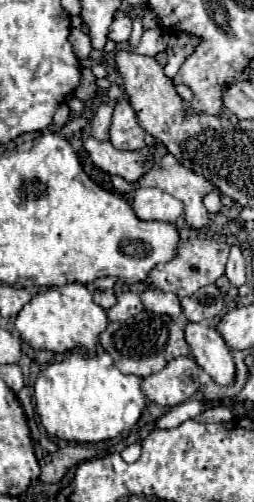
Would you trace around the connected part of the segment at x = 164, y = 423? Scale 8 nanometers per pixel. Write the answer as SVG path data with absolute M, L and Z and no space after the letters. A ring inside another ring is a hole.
M189 399L189 401L185 401L185 403L173 407L173 409L171 409L169 413L165 413L161 419L157 419L157 427L159 427L159 429L173 429L173 427L181 425L181 423L187 421L187 419L195 419L195 417L201 415L207 407L209 407L207 401L193 401L193 399Z

